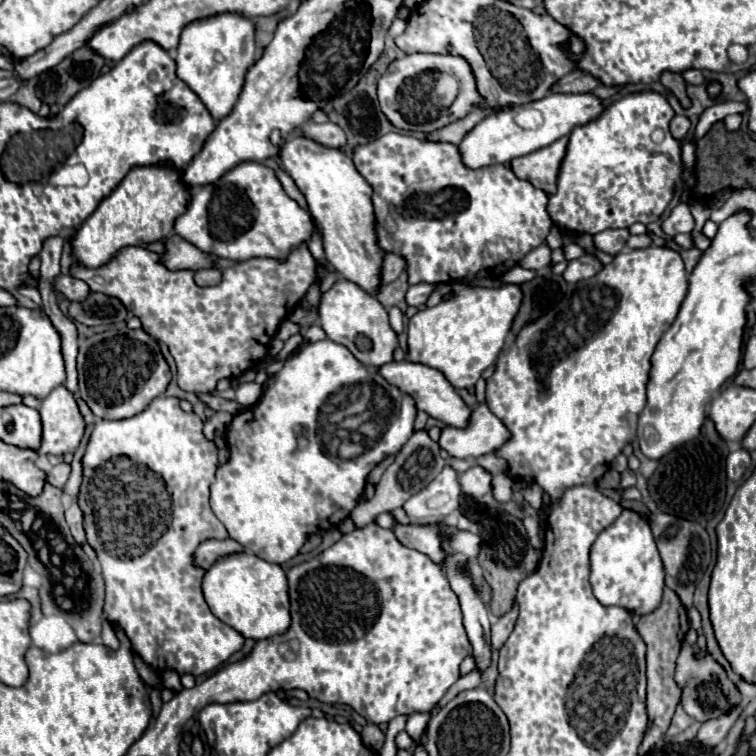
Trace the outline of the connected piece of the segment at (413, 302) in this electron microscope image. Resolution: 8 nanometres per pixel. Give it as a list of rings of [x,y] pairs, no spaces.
[[[426,282],[414,284],[414,286],[410,286],[410,290],[406,294],[406,302],[410,306],[424,306],[428,296],[434,292],[434,288],[436,288],[436,284],[426,284]]]

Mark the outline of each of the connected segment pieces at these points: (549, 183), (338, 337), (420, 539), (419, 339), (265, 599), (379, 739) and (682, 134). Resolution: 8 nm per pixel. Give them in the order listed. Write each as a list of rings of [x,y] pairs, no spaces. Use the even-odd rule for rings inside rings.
[[[562,136],[560,140],[556,140],[546,148],[540,148],[532,154],[512,160],[510,166],[516,176],[528,180],[534,188],[540,188],[546,194],[554,194],[560,164],[566,156],[566,146],[568,146],[568,136]]]
[[[338,280],[328,292],[322,294],[318,306],[318,320],[330,340],[344,344],[362,364],[380,366],[392,362],[392,352],[398,346],[396,332],[388,324],[384,306],[350,280]]]
[[[410,522],[396,524],[392,530],[400,544],[426,554],[438,566],[444,566],[446,550],[442,544],[454,534],[456,528],[448,522]]]
[[[452,282],[450,298],[434,308],[418,310],[408,324],[408,358],[426,364],[444,374],[454,388],[470,388],[480,374],[496,362],[506,344],[514,316],[518,314],[522,294],[520,284],[504,284],[500,288],[480,288],[468,282]]]
[[[206,540],[194,552],[194,564],[208,568],[202,580],[202,592],[212,614],[224,624],[238,630],[244,638],[262,640],[268,636],[284,634],[290,624],[288,582],[278,564],[260,560],[254,554],[238,552],[236,540]],[[234,552],[234,554],[232,554]],[[224,556],[224,558],[222,558]],[[220,558],[220,560],[218,560]]]
[[[367,723],[362,731],[362,740],[364,744],[375,751],[380,751],[384,742],[385,734],[379,729],[376,724]]]
[[[674,116],[672,122],[670,122],[670,134],[676,138],[676,140],[682,140],[686,138],[690,130],[690,120],[686,116]]]

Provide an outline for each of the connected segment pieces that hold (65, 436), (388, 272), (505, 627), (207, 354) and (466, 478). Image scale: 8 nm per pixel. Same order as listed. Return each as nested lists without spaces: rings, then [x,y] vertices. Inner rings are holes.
[[[64,384],[56,386],[42,402],[40,416],[44,426],[40,452],[56,456],[76,452],[84,438],[86,422],[74,394]]]
[[[386,254],[384,266],[382,266],[382,284],[390,284],[400,276],[400,272],[406,268],[406,260],[398,254]]]
[[[514,604],[512,612],[500,616],[500,618],[492,618],[490,616],[490,624],[492,624],[492,632],[490,632],[490,648],[492,650],[498,650],[510,636],[512,628],[514,628],[514,622],[518,618],[518,606]]]
[[[308,244],[292,248],[284,260],[250,258],[246,262],[238,262],[222,270],[220,284],[210,288],[196,286],[190,270],[168,272],[168,268],[164,268],[158,260],[160,256],[146,248],[126,246],[100,268],[86,268],[80,262],[74,262],[70,266],[70,276],[86,282],[92,292],[116,296],[128,308],[128,316],[138,316],[142,320],[142,328],[152,338],[168,344],[178,366],[178,386],[186,392],[210,392],[216,388],[220,378],[238,378],[246,370],[254,368],[268,354],[280,322],[300,304],[304,292],[316,280],[316,260],[310,254]]]
[[[472,466],[464,474],[460,474],[462,492],[466,496],[472,496],[472,498],[480,498],[484,494],[490,494],[492,492],[492,484],[490,482],[492,482],[492,476],[480,466]]]

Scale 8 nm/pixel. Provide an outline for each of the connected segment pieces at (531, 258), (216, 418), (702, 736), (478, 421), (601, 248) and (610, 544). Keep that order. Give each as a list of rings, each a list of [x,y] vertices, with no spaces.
[[[540,244],[538,248],[534,248],[532,252],[528,252],[528,256],[524,256],[524,260],[520,260],[522,268],[530,268],[530,270],[544,270],[550,266],[550,248],[548,244]]]
[[[215,412],[214,415],[207,420],[207,428],[203,432],[207,439],[214,439],[214,431],[217,429],[225,429],[232,421],[233,416],[227,412]]]
[[[736,708],[736,712],[730,712],[728,716],[720,716],[720,720],[708,720],[708,724],[702,724],[698,734],[696,734],[696,740],[704,746],[704,748],[714,748],[718,746],[728,730],[732,728],[732,724],[736,722],[736,716],[740,714],[740,708]]]
[[[482,404],[472,410],[464,428],[444,426],[438,444],[452,458],[466,460],[490,454],[500,448],[504,440],[508,440],[508,430],[496,416],[492,416],[492,412],[488,412],[488,406]]]
[[[626,228],[598,232],[598,234],[594,236],[594,248],[596,248],[598,252],[606,252],[606,254],[616,256],[618,252],[624,250],[628,236],[630,236],[630,232],[628,232]]]
[[[624,510],[604,528],[590,548],[590,584],[602,606],[622,606],[632,614],[646,616],[662,602],[664,566],[650,530],[650,524],[634,510]]]

